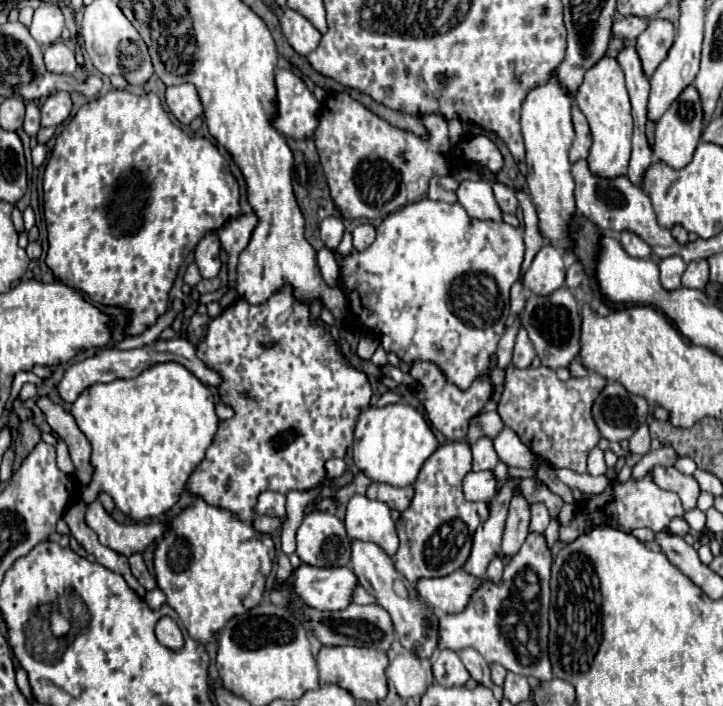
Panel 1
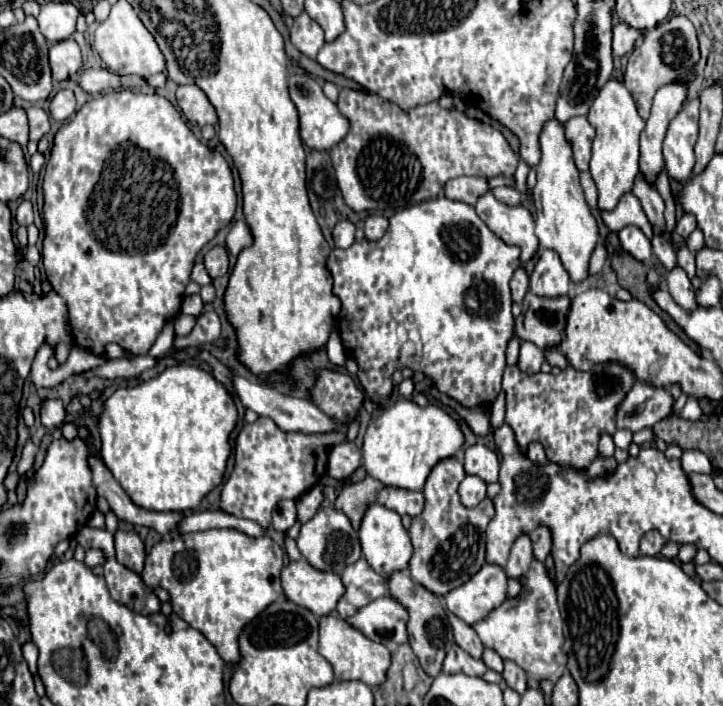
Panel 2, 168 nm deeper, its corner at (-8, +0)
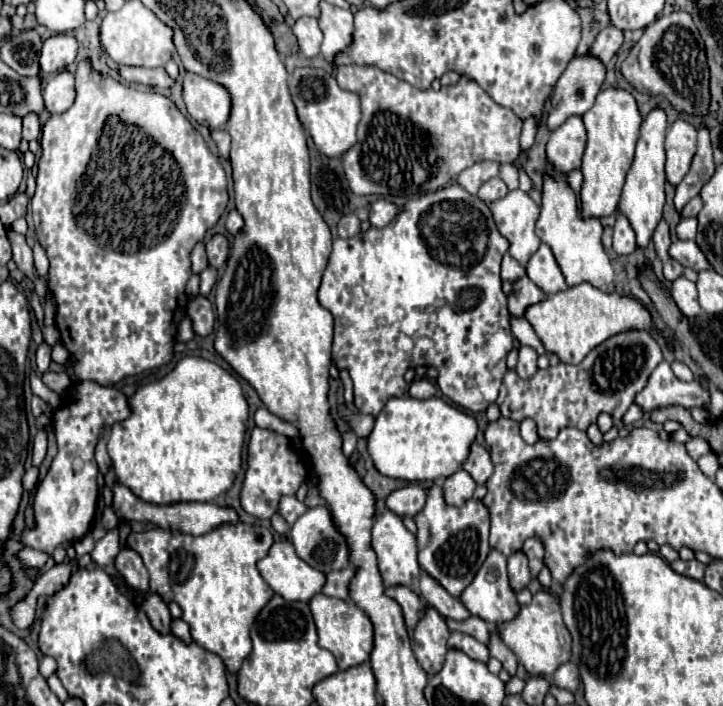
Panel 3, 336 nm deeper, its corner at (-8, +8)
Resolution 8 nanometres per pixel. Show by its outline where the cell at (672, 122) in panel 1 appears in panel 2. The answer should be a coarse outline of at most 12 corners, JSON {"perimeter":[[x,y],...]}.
{"perimeter":[[700,99],[688,101],[670,121],[664,163],[686,181],[694,169]]}

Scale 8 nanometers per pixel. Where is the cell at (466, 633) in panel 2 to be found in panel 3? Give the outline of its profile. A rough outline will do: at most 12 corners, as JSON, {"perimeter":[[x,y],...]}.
{"perimeter":[[422,571],[418,593],[444,617],[464,621],[468,609]]}

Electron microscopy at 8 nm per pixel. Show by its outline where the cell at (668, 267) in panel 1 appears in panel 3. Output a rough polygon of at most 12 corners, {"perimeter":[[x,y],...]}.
{"perimeter":[[680,277],[672,283],[672,297],[686,317],[700,313],[698,291]]}

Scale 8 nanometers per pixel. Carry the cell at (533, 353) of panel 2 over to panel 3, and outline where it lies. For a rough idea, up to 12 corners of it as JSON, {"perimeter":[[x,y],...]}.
{"perimeter":[[520,347],[516,373],[530,379],[536,367],[536,351]]}

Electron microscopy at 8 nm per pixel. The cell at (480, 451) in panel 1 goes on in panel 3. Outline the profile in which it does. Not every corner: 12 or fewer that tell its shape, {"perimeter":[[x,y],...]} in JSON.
{"perimeter":[[474,443],[462,465],[466,473],[484,485],[494,473],[490,453]]}

